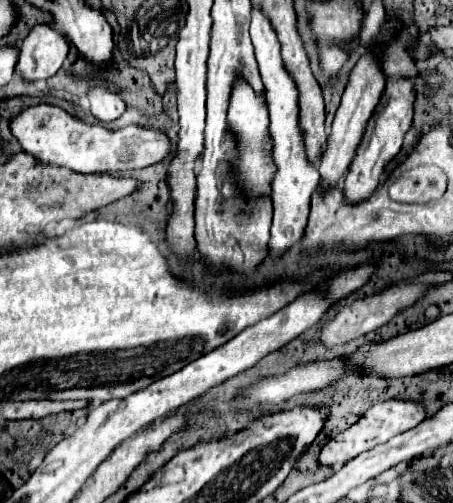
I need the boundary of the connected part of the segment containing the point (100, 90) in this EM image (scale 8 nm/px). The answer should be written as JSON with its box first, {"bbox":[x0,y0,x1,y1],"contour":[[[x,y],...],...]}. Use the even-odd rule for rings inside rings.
{"bbox":[88,85,126,121],"contour":[[[94,85],[88,91],[88,99],[90,99],[92,115],[98,121],[114,121],[122,117],[122,113],[126,111],[126,103],[120,99],[120,95],[110,91],[106,85]]]}

